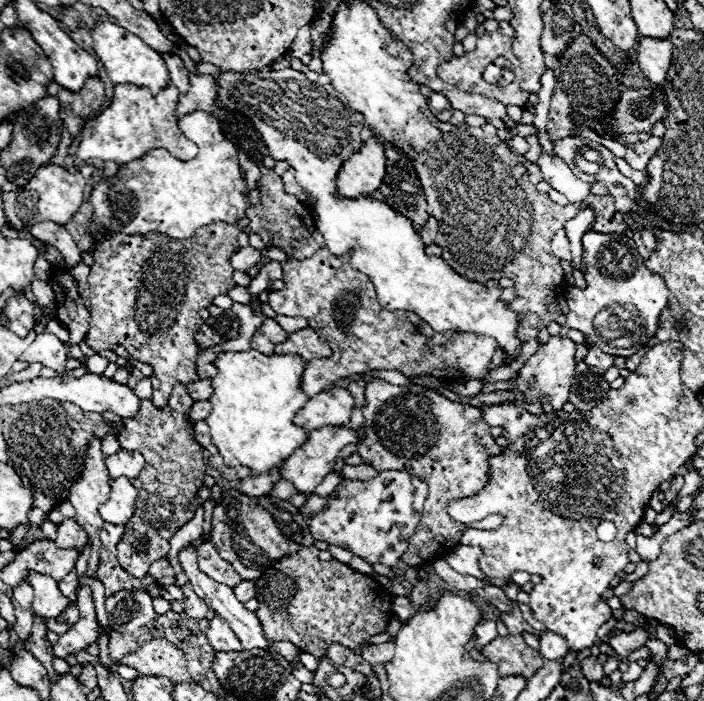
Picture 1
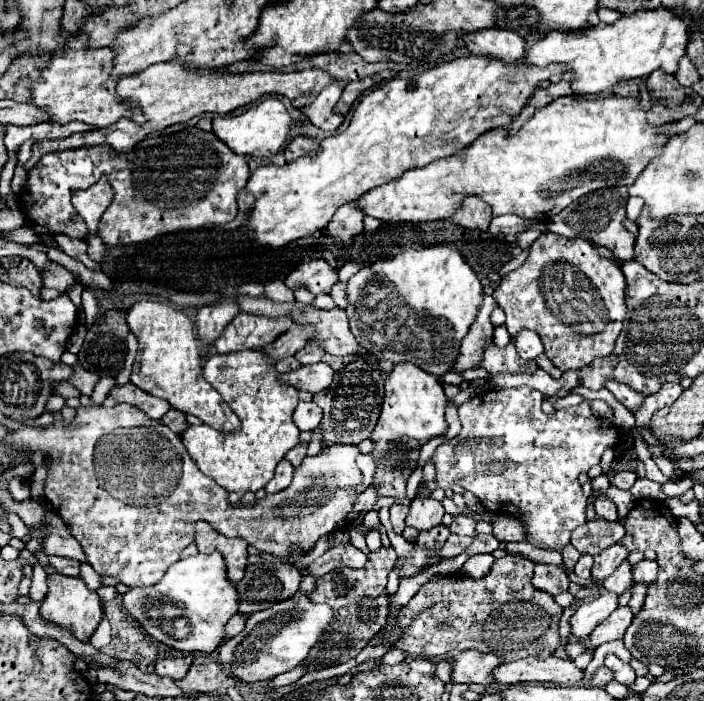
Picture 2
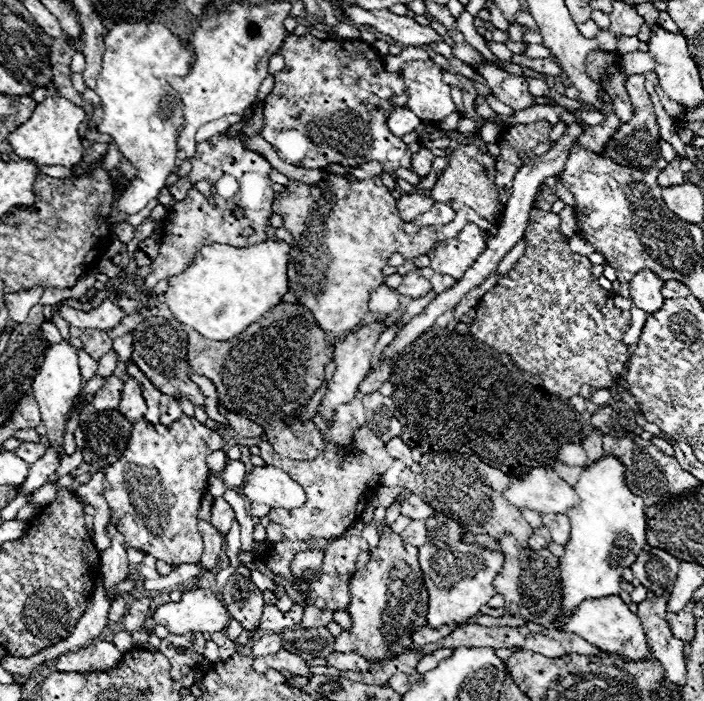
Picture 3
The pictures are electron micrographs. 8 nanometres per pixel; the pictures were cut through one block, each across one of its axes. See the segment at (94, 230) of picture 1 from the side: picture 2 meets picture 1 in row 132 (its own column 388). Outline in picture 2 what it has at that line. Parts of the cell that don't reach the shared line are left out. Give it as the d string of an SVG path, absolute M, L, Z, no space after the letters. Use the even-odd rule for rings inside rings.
M564 96L552 100L548 106L534 112L534 116L518 130L518 134L502 138L502 128L488 130L476 138L476 142L462 150L462 154L448 160L434 162L432 166L410 170L410 176L388 182L380 188L366 192L356 206L372 218L382 222L432 222L452 218L466 196L478 196L492 206L492 214L516 214L530 220L546 220L552 214L562 212L572 200L606 186L632 186L636 176L648 166L654 156L660 156L666 136L654 132L654 126L646 122L638 100L606 96L606 98L580 98Z

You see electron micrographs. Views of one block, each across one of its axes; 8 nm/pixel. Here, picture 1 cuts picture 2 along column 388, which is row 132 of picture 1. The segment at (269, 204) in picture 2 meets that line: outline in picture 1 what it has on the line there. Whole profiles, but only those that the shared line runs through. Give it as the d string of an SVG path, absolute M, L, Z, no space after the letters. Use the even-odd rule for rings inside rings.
M130 84L114 86L114 96L110 106L96 118L84 124L80 130L80 146L74 156L74 166L80 166L88 158L112 160L116 164L126 164L142 158L148 150L164 148L180 160L192 160L198 154L198 146L190 142L178 128L178 118L174 116L178 102L178 90L166 86L158 96L152 96L148 88L136 88Z

